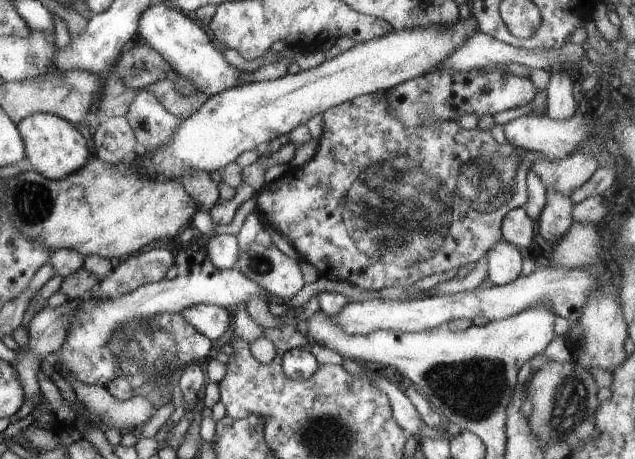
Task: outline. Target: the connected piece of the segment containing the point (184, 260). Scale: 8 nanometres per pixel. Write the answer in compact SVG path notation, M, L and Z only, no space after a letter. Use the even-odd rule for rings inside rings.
M191 249L176 251L178 254L177 265L179 272L174 279L162 279L159 282L150 282L134 291L116 297L116 299L94 299L87 295L78 303L72 327L64 339L62 349L56 354L56 365L53 365L56 373L63 378L70 373L78 381L94 386L104 386L106 382L116 377L118 371L117 358L106 347L114 331L120 327L132 323L132 321L146 321L153 319L160 313L180 313L184 307L192 307L196 304L212 304L222 309L234 309L242 303L246 306L254 297L262 297L266 303L270 303L271 296L264 291L258 283L246 277L237 267L232 269L220 269L216 267L206 255L205 249Z

